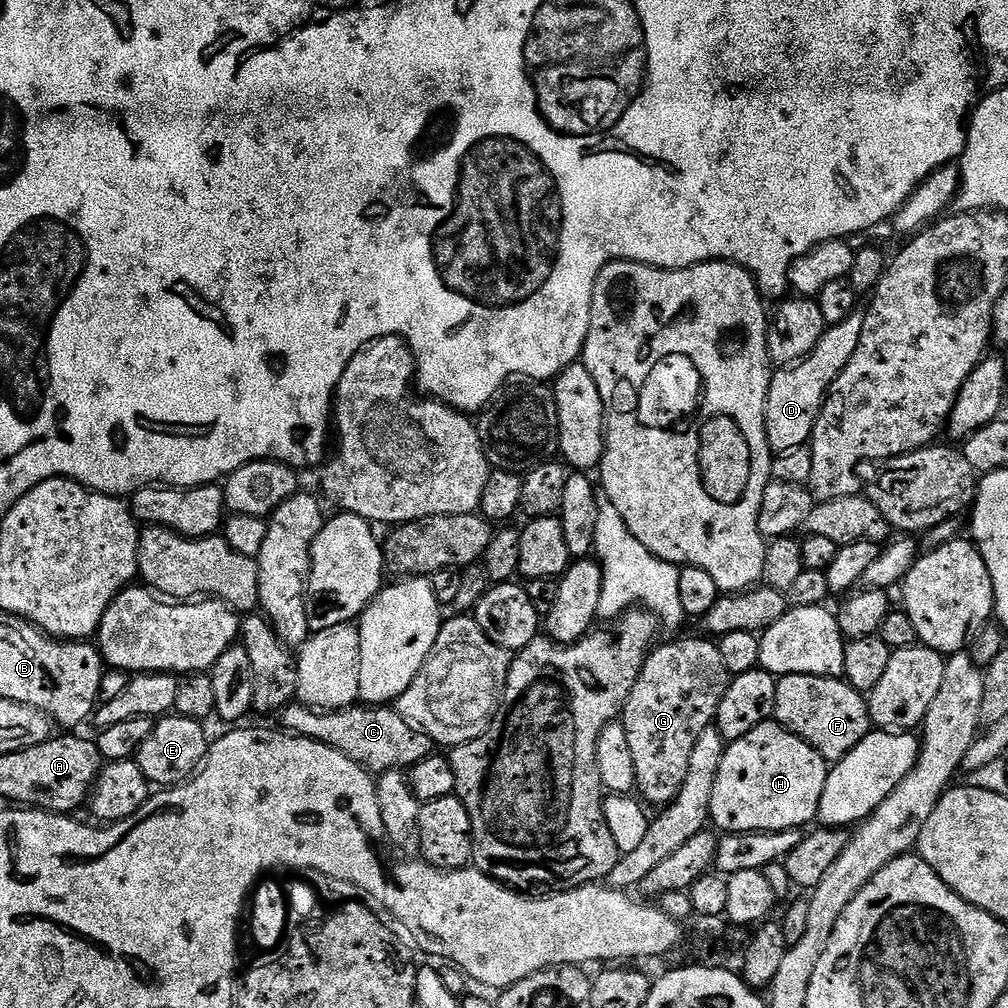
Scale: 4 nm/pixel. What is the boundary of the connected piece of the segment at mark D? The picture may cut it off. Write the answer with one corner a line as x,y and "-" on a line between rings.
860,310
850,314
846,322
827,325
822,338
818,338
818,346
814,346
809,356
794,365
773,371
764,403
764,429
773,453
794,450
811,441
824,396
838,374
846,370
850,358
854,358
854,350
858,350
858,338
862,338
863,325
864,312

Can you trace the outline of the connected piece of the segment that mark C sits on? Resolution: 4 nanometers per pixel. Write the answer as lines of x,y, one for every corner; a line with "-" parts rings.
293,702
279,713
283,727
291,735
322,742
358,762
369,774
407,770
433,755
434,745
421,728
408,724
392,706
353,706
339,710
317,710

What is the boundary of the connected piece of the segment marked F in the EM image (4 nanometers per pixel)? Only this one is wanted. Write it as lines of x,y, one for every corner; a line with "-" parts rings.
790,674
777,679
778,698
774,698
775,723
787,732
802,738
822,758
835,762
846,758
862,738
873,731
868,701
865,693
854,690
847,680
834,676
811,676
810,674

